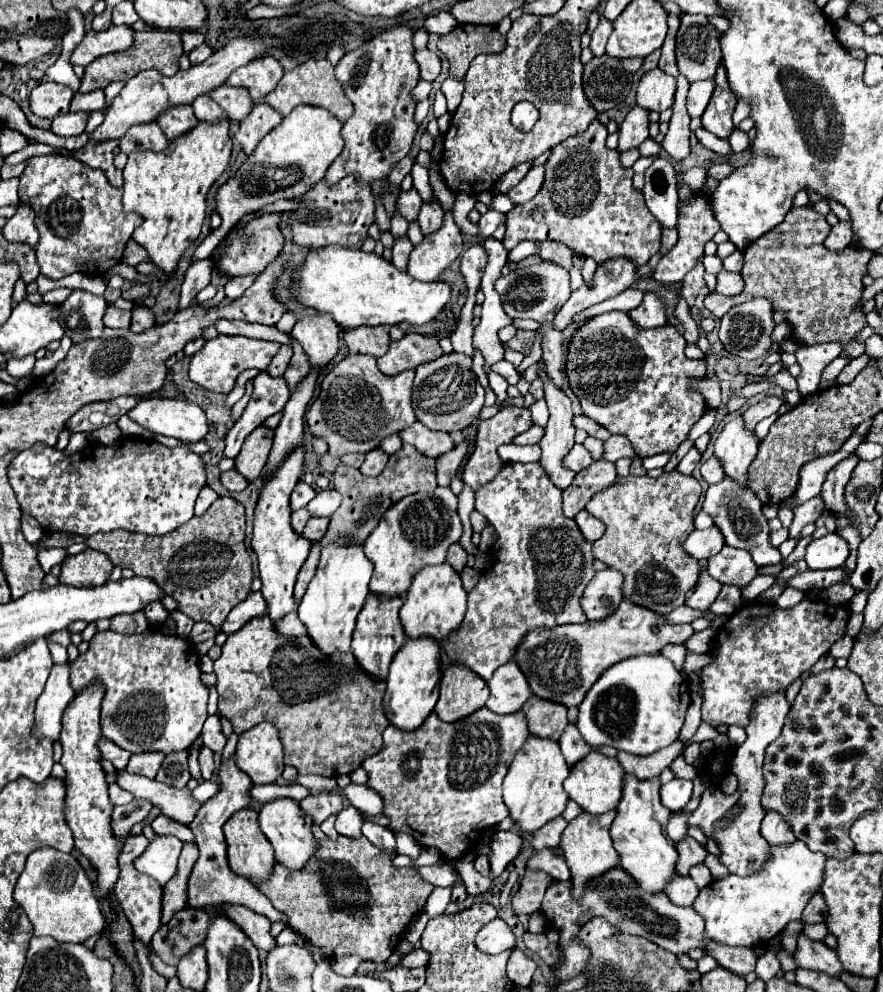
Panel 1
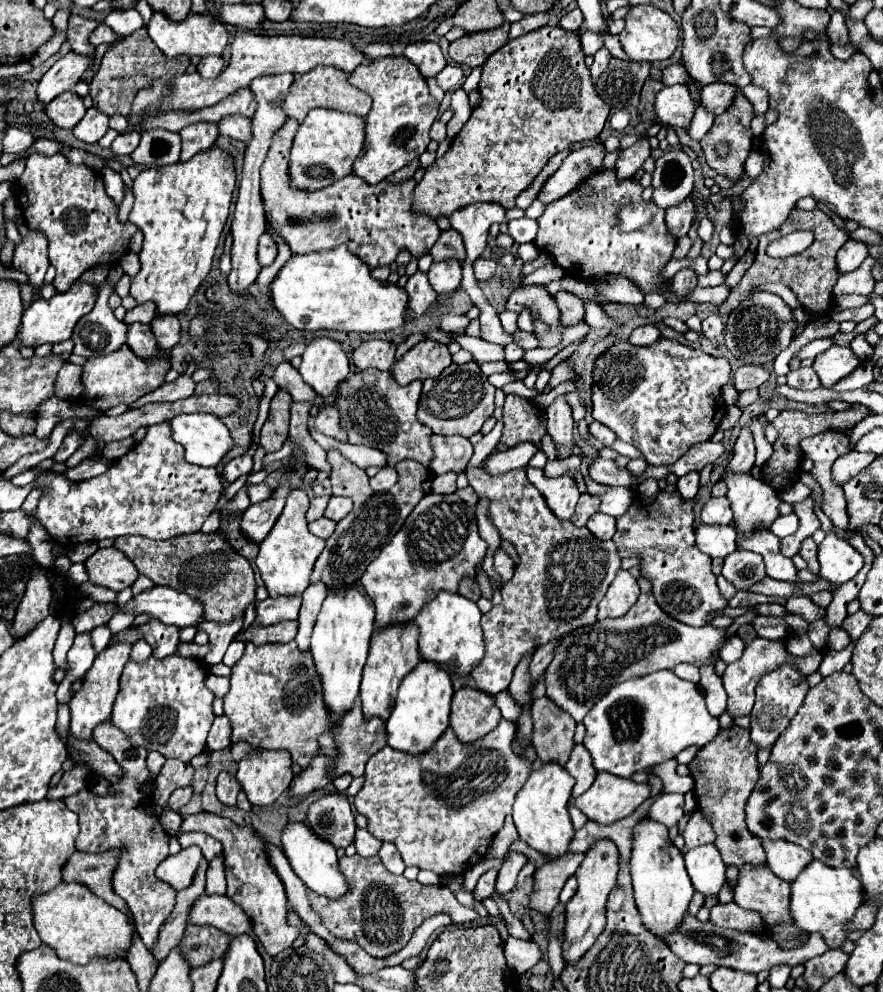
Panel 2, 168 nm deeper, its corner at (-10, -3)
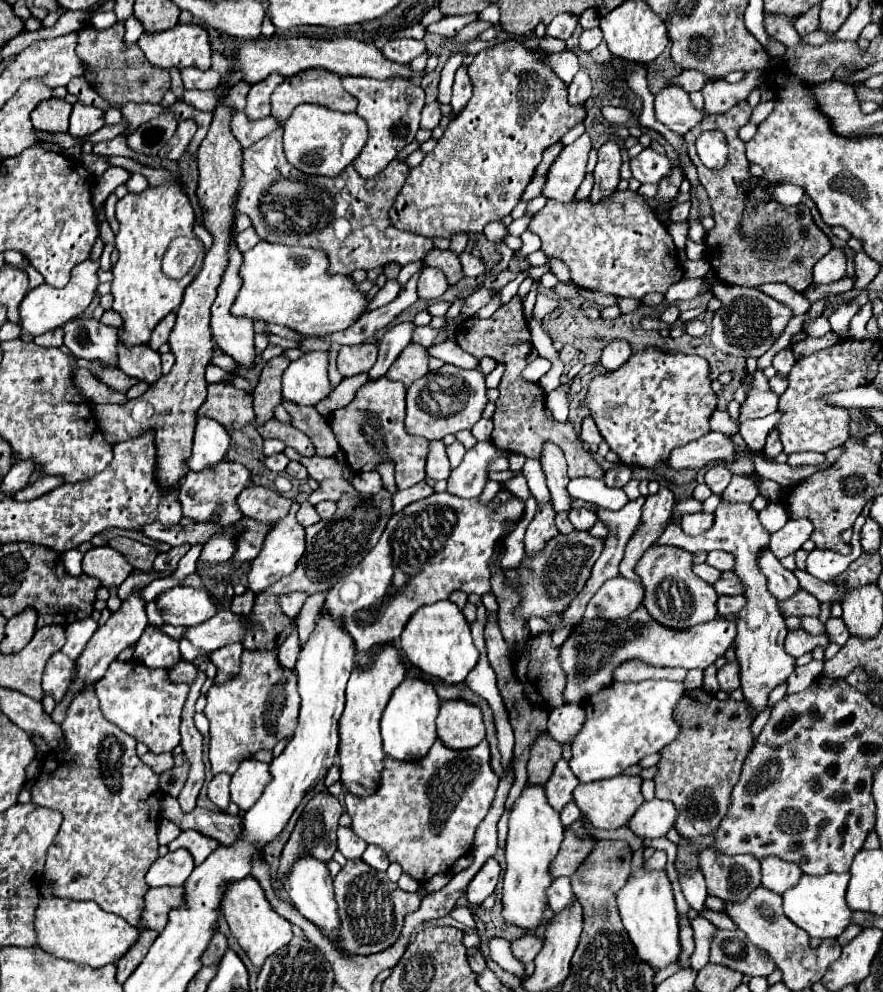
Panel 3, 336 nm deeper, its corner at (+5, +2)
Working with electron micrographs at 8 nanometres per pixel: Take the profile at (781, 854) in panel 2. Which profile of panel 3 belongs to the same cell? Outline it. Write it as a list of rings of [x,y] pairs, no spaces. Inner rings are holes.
[[[767,857],[763,863],[761,863],[761,871],[763,871],[763,877],[761,877],[761,885],[777,895],[783,895],[789,887],[793,887],[797,883],[797,879],[801,879],[803,871],[795,865],[795,863],[787,863],[783,859],[777,859],[777,857]]]

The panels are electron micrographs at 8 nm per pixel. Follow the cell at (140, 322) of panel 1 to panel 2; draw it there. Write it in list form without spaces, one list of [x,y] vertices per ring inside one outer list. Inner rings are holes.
[[[162,314],[162,316],[156,316],[152,322],[152,332],[156,336],[156,342],[160,348],[164,350],[172,350],[178,340],[180,340],[180,322],[174,314]]]

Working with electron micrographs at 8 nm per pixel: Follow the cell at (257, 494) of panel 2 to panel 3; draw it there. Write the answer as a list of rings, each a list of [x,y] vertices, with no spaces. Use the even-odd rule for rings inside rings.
[[[251,483],[237,497],[237,503],[245,517],[251,517],[255,521],[275,523],[289,513],[293,499],[285,499],[267,487],[257,487]]]

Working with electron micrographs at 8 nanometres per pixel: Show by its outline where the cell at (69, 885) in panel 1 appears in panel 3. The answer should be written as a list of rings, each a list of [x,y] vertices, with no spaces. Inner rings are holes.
[[[43,897],[35,913],[35,929],[39,947],[55,957],[83,963],[91,967],[105,967],[117,963],[125,951],[139,939],[141,929],[129,925],[125,919],[105,913],[93,901],[71,901],[59,897]]]

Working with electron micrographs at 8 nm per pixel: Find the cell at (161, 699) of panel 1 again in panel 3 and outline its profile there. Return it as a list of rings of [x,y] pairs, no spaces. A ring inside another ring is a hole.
[[[113,661],[107,673],[95,683],[95,691],[105,717],[133,739],[145,743],[151,753],[173,751],[179,741],[181,709],[189,693],[189,685],[175,685],[167,677],[167,669],[149,669],[131,661]]]

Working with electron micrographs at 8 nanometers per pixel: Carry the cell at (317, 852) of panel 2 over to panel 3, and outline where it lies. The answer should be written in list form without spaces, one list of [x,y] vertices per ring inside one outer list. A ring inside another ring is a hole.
[[[301,857],[299,861],[293,863],[293,869],[287,877],[285,889],[289,893],[291,903],[297,907],[297,911],[311,921],[313,925],[317,925],[325,937],[333,939],[335,945],[339,945],[339,937],[333,937],[333,931],[339,927],[339,913],[337,913],[337,903],[333,897],[333,879],[329,877],[329,869],[325,863],[313,859],[313,857]]]

